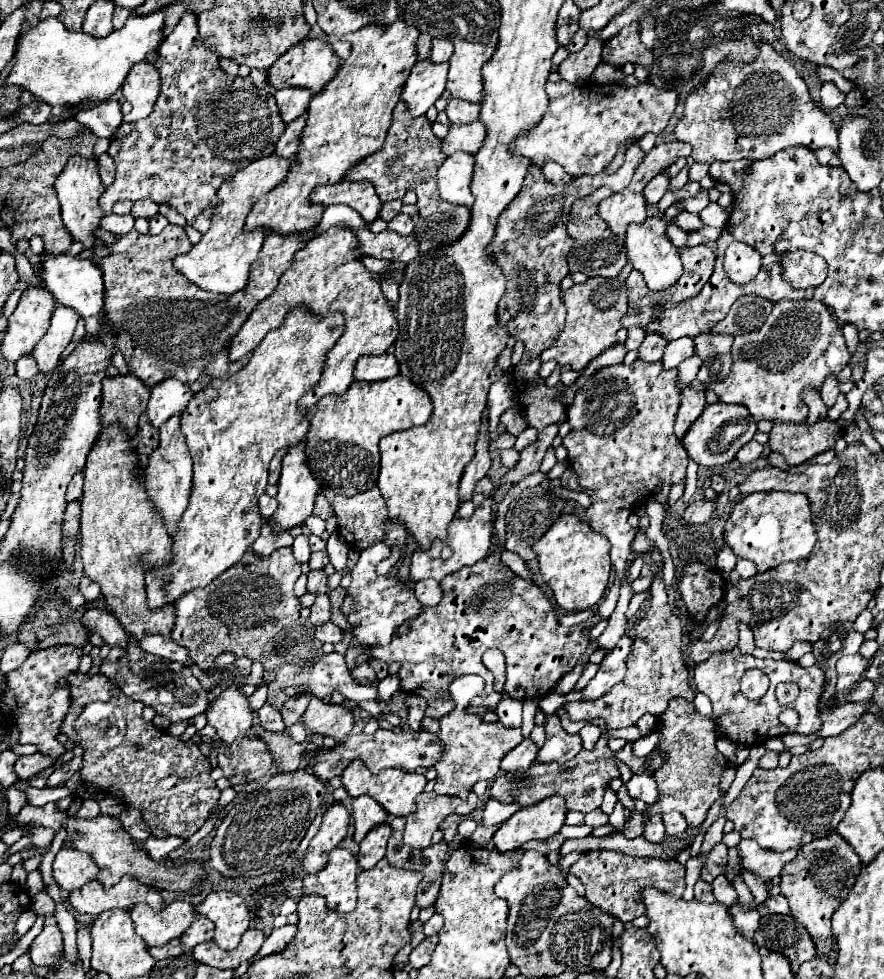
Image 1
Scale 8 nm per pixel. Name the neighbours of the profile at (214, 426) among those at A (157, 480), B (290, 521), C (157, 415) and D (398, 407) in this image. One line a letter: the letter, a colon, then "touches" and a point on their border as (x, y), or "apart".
A: touches (192, 472)
B: touches (295, 444)
C: touches (188, 403)
D: touches (308, 427)

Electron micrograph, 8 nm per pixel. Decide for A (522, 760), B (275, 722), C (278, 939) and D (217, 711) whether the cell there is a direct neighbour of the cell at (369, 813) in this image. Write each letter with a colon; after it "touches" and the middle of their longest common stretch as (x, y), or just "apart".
A: apart
B: apart
C: apart
D: apart

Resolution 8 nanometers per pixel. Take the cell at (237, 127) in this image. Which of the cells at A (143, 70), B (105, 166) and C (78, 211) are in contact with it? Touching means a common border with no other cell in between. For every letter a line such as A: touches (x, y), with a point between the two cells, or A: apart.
A: touches (156, 99)
B: touches (114, 166)
C: touches (99, 201)

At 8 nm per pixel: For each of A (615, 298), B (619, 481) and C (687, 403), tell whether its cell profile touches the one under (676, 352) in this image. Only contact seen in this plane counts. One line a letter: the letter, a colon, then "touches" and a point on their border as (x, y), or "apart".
A: apart
B: touches (667, 368)
C: apart

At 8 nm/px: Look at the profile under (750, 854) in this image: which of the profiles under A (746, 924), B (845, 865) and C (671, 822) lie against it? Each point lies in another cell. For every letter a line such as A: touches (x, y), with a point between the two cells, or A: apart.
A: apart
B: touches (787, 863)
C: apart

